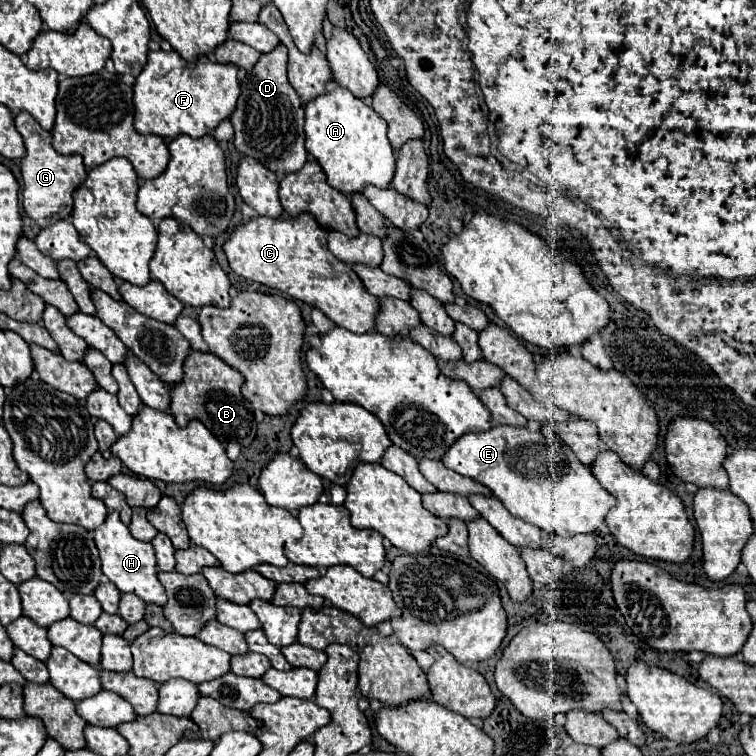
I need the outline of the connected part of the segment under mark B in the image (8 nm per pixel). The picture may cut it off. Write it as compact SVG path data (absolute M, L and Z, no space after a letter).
M192 351L184 365L184 381L182 385L174 385L172 389L172 403L170 413L176 419L178 427L186 427L188 421L198 419L204 423L210 433L220 443L240 443L248 447L256 437L256 419L252 415L252 405L242 397L240 387L244 379L236 369L230 369L222 359L214 357L212 353Z

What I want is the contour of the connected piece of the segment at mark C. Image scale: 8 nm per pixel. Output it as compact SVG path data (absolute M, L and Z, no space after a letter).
M314 217L252 219L236 227L230 241L224 245L224 253L236 275L304 301L352 333L362 335L374 329L380 309L378 297L370 295L358 275L330 253L326 231L318 227Z

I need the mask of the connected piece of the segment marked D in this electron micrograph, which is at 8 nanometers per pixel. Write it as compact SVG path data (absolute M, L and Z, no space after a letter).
M284 45L260 55L254 69L242 79L242 97L238 99L238 109L230 117L236 135L236 149L242 155L260 161L280 179L302 169L308 157L304 149L304 105L298 101L298 93L294 93L288 83L286 63L288 51Z

